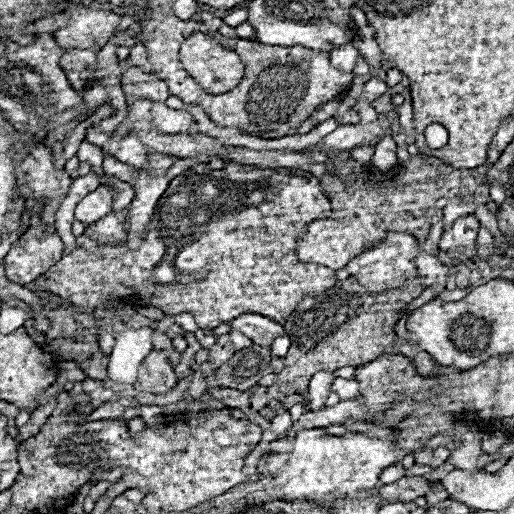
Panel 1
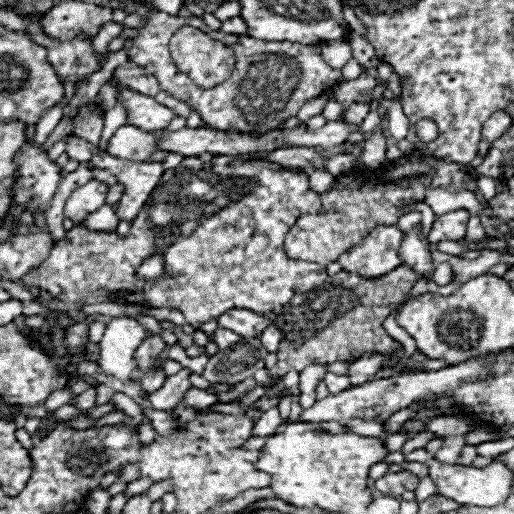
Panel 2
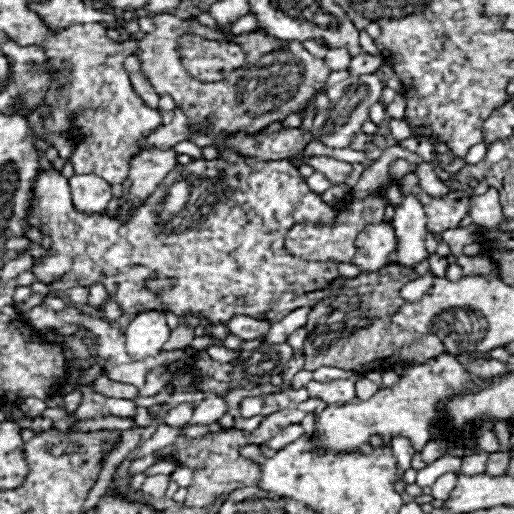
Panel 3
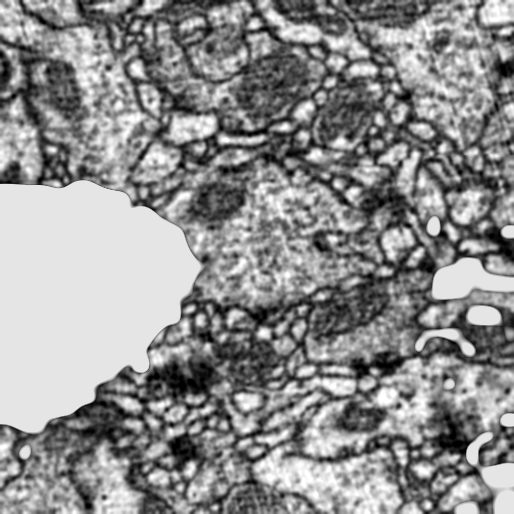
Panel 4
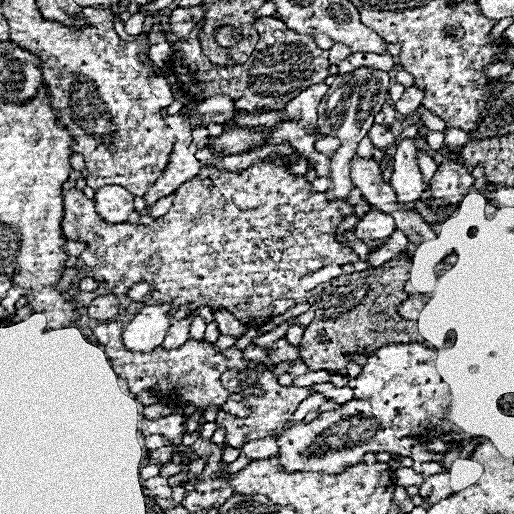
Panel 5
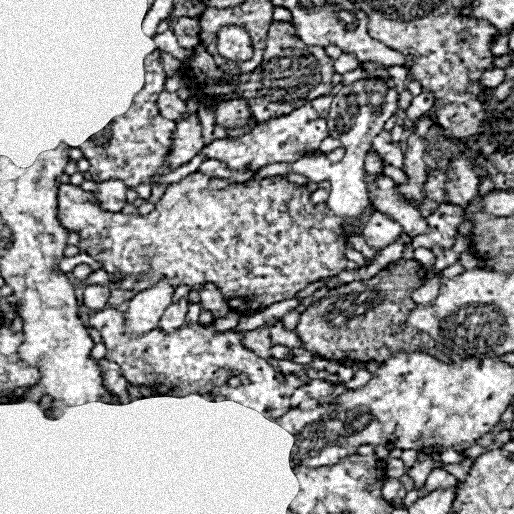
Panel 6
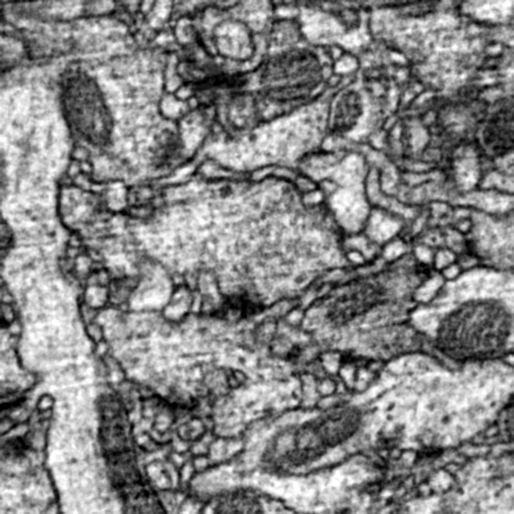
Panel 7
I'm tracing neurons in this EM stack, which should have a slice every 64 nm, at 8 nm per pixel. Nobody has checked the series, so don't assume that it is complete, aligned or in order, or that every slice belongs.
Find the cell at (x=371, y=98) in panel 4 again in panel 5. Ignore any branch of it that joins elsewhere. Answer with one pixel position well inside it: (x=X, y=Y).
(x=353, y=100)

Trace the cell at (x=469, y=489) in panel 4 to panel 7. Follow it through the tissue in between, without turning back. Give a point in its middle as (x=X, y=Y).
(x=421, y=508)

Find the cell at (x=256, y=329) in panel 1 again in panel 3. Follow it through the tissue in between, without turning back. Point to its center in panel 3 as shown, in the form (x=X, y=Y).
(x=247, y=329)

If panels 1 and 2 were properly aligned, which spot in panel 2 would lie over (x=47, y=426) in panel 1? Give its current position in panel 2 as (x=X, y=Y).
(x=57, y=431)

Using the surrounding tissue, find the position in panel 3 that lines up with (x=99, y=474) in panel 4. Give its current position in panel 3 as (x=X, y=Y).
(x=99, y=478)

